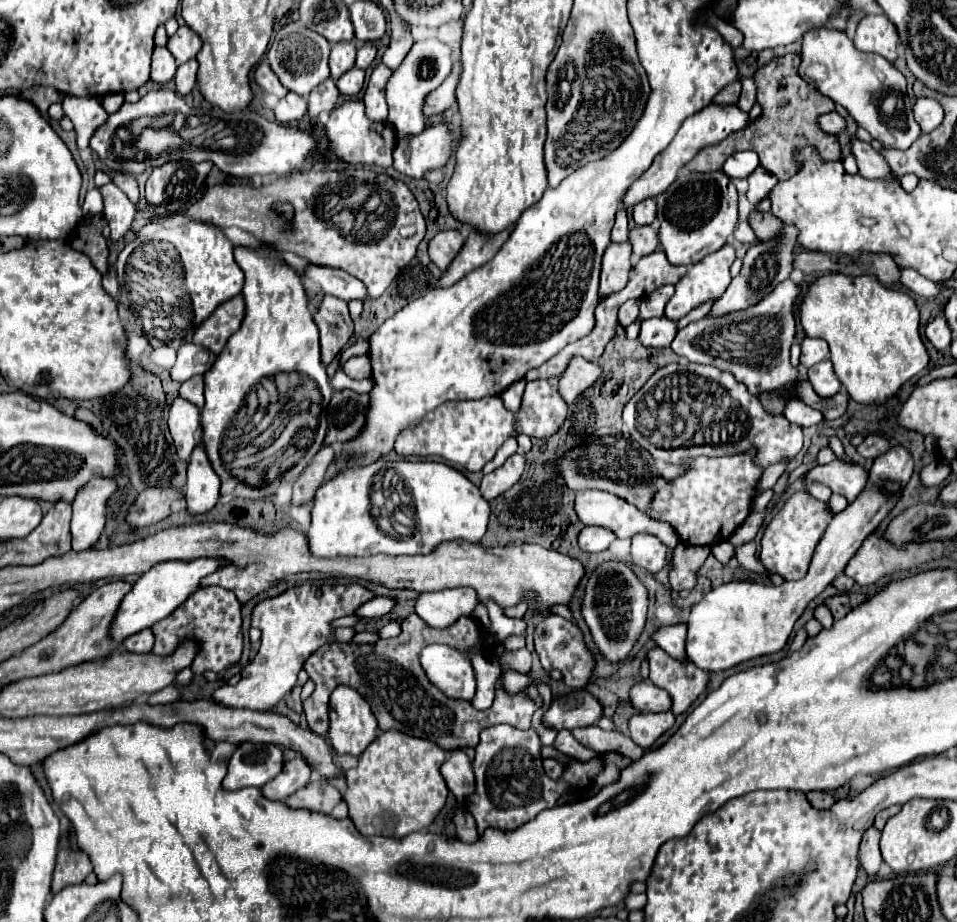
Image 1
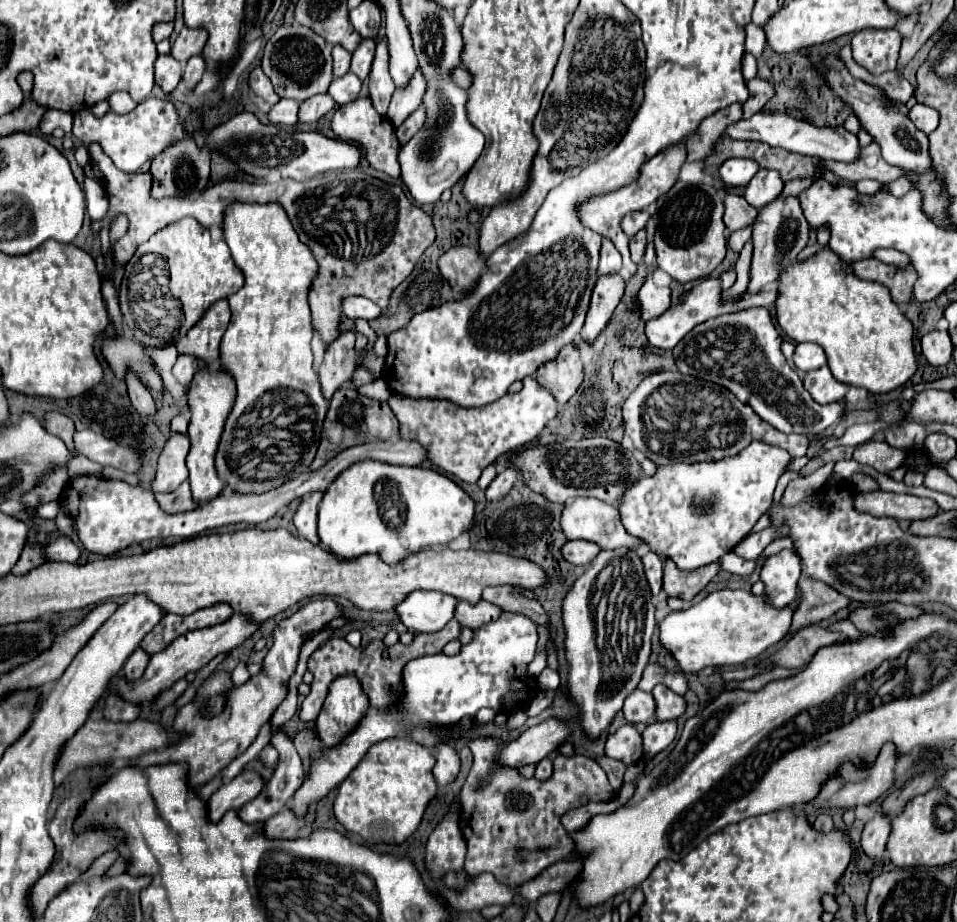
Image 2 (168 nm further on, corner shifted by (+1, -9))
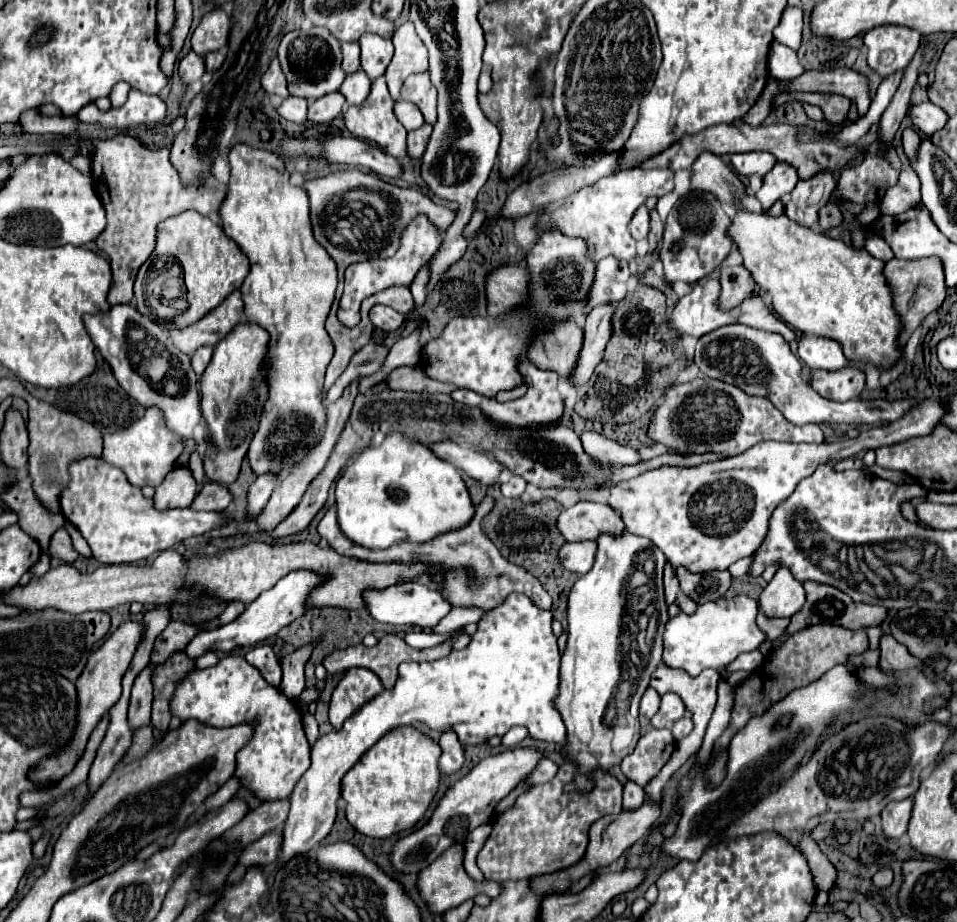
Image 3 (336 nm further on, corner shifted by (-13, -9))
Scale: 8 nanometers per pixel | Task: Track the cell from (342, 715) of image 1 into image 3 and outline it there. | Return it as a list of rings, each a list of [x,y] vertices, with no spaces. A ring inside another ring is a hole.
[[[363,667],[347,669],[329,701],[329,723],[335,729],[343,727],[343,721],[351,717],[363,703],[383,691],[381,679]]]

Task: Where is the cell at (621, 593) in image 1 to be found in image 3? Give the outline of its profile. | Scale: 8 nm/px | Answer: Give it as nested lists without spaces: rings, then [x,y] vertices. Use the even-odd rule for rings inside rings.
[[[623,531],[621,535],[601,533],[597,539],[597,555],[589,573],[581,575],[569,593],[569,637],[559,667],[559,693],[553,699],[553,707],[559,711],[567,727],[567,743],[561,749],[563,759],[577,765],[573,781],[569,781],[565,793],[587,795],[595,787],[591,773],[595,769],[609,771],[619,765],[623,757],[631,755],[639,741],[639,701],[663,653],[663,629],[667,623],[667,605],[663,599],[663,567],[665,555],[645,537]]]

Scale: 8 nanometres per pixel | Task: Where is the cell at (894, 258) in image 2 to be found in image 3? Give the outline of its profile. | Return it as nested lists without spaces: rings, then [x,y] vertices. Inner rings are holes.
[[[867,233],[865,237],[865,251],[869,251],[873,257],[881,259],[881,261],[889,261],[893,259],[893,253],[891,253],[891,247],[885,243],[885,239],[877,233]]]

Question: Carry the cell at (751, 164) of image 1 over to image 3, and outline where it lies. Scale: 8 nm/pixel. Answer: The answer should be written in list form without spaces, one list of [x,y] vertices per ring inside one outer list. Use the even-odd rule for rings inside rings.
[[[735,153],[731,155],[731,165],[733,169],[747,177],[747,175],[765,175],[767,171],[773,169],[777,159],[771,153]]]

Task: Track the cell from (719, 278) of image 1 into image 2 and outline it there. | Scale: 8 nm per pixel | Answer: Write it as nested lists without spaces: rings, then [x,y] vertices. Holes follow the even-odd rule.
[[[746,227],[739,231],[735,231],[730,236],[729,245],[735,253],[739,253],[745,243],[751,241],[752,237],[752,227]]]

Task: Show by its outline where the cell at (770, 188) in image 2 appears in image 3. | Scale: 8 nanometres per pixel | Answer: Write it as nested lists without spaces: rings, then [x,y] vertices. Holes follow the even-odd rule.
[[[775,163],[775,167],[763,177],[763,187],[757,191],[757,199],[765,209],[769,209],[777,199],[791,193],[797,185],[797,169],[789,163]]]

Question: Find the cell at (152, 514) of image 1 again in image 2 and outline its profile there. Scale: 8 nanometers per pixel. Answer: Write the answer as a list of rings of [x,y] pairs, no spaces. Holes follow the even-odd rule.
[[[187,481],[181,483],[179,489],[175,489],[171,493],[155,493],[155,499],[165,513],[181,513],[181,511],[191,511],[197,507],[197,503],[193,503],[193,499],[191,499]]]

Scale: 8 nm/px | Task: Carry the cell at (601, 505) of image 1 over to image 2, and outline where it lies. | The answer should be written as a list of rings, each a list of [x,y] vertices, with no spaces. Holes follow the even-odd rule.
[[[581,497],[581,499],[575,499],[573,503],[569,503],[569,505],[563,509],[561,527],[563,527],[565,535],[567,535],[567,539],[593,541],[593,543],[597,543],[601,549],[625,547],[625,549],[637,551],[639,547],[645,547],[645,541],[641,541],[639,537],[633,537],[633,535],[629,535],[629,533],[625,531],[617,507],[613,507],[613,505],[605,503],[605,501],[593,499],[593,497]]]

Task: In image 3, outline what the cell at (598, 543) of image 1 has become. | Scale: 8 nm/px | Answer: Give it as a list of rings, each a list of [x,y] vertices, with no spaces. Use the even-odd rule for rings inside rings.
[[[581,541],[581,543],[565,543],[559,549],[559,563],[563,569],[571,573],[587,573],[595,561],[595,541]]]

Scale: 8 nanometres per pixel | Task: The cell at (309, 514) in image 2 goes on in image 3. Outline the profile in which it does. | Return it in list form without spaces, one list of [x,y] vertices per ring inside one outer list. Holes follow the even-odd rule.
[[[487,497],[479,505],[475,505],[475,517],[467,525],[441,533],[439,537],[425,541],[425,543],[403,541],[385,551],[365,549],[365,547],[349,541],[343,535],[343,531],[339,529],[335,507],[329,507],[329,511],[321,519],[317,531],[323,539],[327,539],[331,543],[331,547],[335,551],[339,551],[341,555],[347,555],[347,557],[357,557],[361,561],[373,561],[373,563],[425,563],[429,567],[443,567],[443,587],[447,591],[447,601],[453,607],[479,607],[483,611],[489,611],[489,609],[501,605],[509,593],[517,591],[517,593],[525,593],[537,607],[551,609],[551,597],[543,589],[543,585],[531,573],[527,573],[523,567],[517,567],[517,565],[509,563],[507,559],[503,559],[499,549],[483,533],[481,519],[491,511],[491,507],[493,507],[493,499]]]

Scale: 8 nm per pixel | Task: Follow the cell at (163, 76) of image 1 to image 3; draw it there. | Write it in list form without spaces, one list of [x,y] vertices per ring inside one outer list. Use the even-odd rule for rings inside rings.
[[[189,51],[181,61],[179,61],[179,77],[181,77],[181,81],[187,85],[187,83],[191,83],[191,81],[197,81],[197,79],[201,79],[201,75],[205,73],[205,63],[203,63],[203,57],[201,55],[197,55],[197,53],[193,53],[193,51]]]

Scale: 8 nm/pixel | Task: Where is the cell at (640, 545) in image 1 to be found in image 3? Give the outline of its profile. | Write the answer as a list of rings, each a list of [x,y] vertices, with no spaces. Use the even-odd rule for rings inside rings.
[[[667,563],[665,565],[665,601],[667,601],[667,605],[671,605],[675,601],[677,591],[679,591],[679,581],[675,577],[673,567]]]

